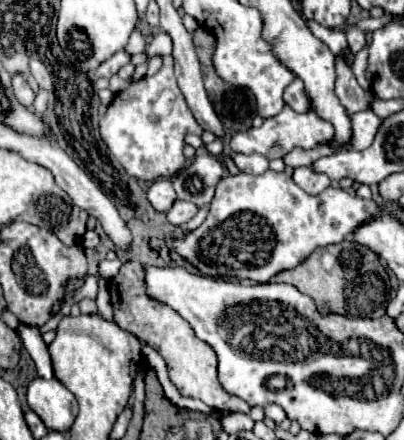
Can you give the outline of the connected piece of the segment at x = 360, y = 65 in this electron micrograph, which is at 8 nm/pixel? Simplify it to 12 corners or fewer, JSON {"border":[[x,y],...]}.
{"border":[[366,50],[358,52],[352,64],[352,72],[362,88],[370,88],[366,76]]}

